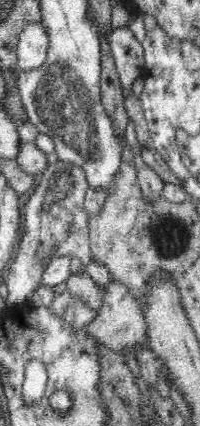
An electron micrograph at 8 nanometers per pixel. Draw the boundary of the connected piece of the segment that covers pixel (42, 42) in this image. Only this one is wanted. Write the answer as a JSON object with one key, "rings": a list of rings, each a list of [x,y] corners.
{"rings":[[[39,22],[27,24],[19,35],[16,54],[22,74],[38,72],[46,60],[49,34]]]}

